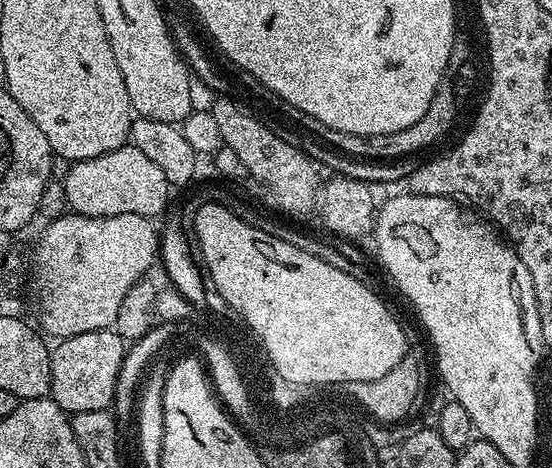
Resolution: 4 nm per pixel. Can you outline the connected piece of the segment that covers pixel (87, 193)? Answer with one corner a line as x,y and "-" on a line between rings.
132,144
120,146
103,156
74,162
68,168
63,181
69,210
74,214
86,214
88,218
134,214
153,220
156,214
164,215
170,205
171,187
167,176
163,176
160,168

